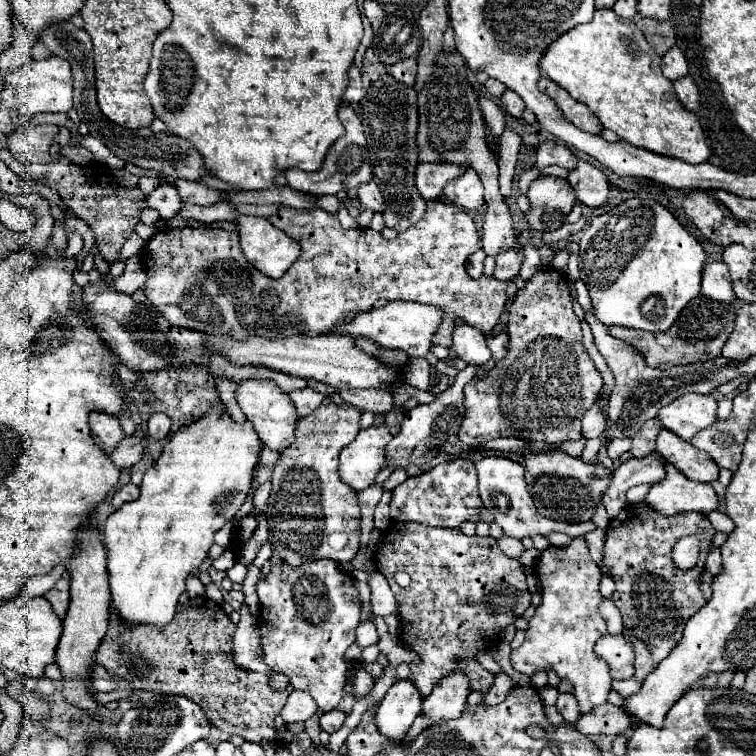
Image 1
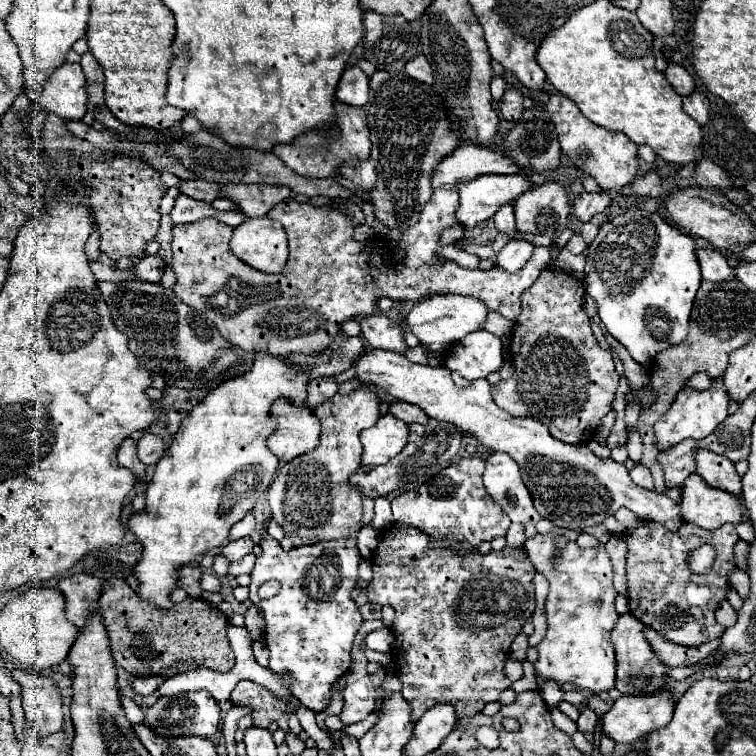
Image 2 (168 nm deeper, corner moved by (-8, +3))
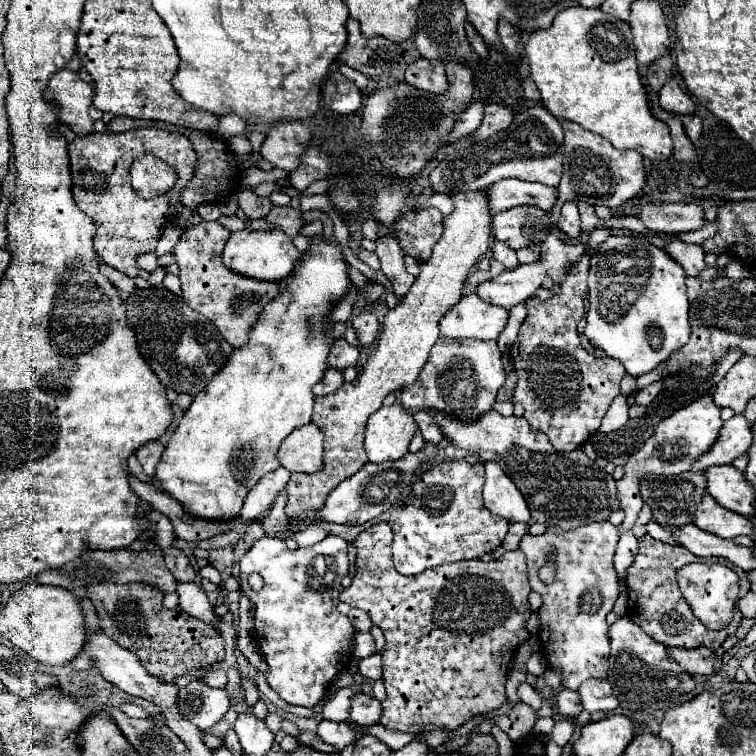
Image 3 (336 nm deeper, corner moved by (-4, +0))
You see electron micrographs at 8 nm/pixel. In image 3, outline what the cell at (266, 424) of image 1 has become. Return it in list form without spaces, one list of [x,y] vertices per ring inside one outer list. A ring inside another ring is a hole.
[[[307,424],[289,434],[277,454],[289,472],[313,474],[323,468],[323,434],[315,424]]]

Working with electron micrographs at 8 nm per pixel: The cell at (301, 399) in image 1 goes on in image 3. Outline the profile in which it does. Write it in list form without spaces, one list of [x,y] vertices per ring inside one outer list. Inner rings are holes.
[[[327,368],[325,374],[323,374],[323,378],[313,388],[313,394],[315,396],[327,396],[327,394],[339,390],[341,384],[343,384],[343,372],[335,370],[335,368]]]

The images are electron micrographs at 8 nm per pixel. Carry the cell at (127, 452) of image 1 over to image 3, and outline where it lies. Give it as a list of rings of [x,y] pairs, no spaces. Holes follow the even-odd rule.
[[[159,440],[147,442],[147,444],[143,444],[143,446],[137,450],[137,458],[139,458],[145,474],[155,476],[155,466],[159,464],[163,450],[165,450],[165,446],[163,446]]]

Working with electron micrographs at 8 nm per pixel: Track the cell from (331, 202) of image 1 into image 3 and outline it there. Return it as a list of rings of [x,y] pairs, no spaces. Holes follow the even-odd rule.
[[[249,188],[241,190],[239,194],[239,208],[247,214],[247,218],[251,220],[259,220],[259,218],[265,218],[271,210],[271,202],[267,198],[259,198],[255,196]]]

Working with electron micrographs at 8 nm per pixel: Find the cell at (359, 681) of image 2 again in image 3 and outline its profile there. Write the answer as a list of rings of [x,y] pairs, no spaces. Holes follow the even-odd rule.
[[[357,694],[351,700],[351,720],[361,726],[377,724],[381,714],[383,714],[383,708],[377,698],[371,698],[367,694]]]

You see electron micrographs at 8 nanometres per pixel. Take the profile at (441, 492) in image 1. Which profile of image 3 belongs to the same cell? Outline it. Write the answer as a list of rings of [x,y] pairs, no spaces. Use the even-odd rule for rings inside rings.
[[[443,460],[435,464],[431,470],[427,470],[423,474],[423,480],[419,478],[419,482],[415,482],[415,492],[411,502],[393,508],[389,518],[389,526],[393,530],[393,564],[399,574],[415,576],[427,568],[435,568],[441,564],[475,560],[501,546],[509,522],[491,514],[483,506],[483,498],[481,498],[483,482],[485,482],[483,464],[469,464],[467,460]]]

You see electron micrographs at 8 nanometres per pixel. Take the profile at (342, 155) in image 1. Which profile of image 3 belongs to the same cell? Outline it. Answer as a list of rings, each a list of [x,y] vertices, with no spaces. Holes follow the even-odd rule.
[[[277,122],[265,134],[261,156],[287,172],[299,166],[301,152],[309,146],[311,130],[301,122]]]

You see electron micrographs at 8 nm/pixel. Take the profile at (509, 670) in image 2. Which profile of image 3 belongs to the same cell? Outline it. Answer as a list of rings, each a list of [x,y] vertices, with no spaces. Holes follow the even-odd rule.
[[[523,682],[523,684],[519,686],[519,698],[521,698],[521,702],[533,706],[533,710],[537,710],[537,712],[539,712],[539,708],[543,706],[541,696],[539,696],[539,694],[537,694],[537,692],[527,684],[527,682]]]

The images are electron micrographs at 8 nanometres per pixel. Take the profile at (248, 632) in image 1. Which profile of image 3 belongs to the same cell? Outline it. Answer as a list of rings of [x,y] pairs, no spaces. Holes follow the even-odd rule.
[[[177,582],[177,594],[179,594],[179,608],[187,612],[189,616],[201,618],[203,622],[217,628],[217,618],[213,614],[213,606],[207,602],[205,592],[193,584],[193,582]]]

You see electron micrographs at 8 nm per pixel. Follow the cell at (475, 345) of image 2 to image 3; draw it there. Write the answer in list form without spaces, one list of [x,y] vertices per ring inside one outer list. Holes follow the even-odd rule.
[[[439,336],[417,382],[401,392],[401,402],[405,408],[425,410],[425,406],[433,406],[435,410],[443,410],[443,414],[451,414],[461,422],[475,422],[475,418],[481,418],[483,414],[493,410],[495,396],[503,382],[505,370],[497,342],[469,338],[453,340]]]

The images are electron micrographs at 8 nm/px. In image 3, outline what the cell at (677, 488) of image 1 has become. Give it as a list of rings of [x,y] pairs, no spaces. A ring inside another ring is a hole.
[[[709,494],[703,496],[703,502],[699,504],[699,508],[695,512],[693,524],[705,532],[719,534],[721,538],[737,538],[737,536],[753,532],[751,518],[745,518],[737,512],[731,512],[731,510],[719,506]]]

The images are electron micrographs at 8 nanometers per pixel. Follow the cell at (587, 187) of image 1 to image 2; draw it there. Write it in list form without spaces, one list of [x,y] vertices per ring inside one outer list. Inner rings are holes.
[[[581,191],[575,199],[573,199],[573,215],[579,221],[589,221],[593,215],[605,211],[611,203],[611,195],[607,191],[599,191],[599,193],[589,193],[589,191]]]

